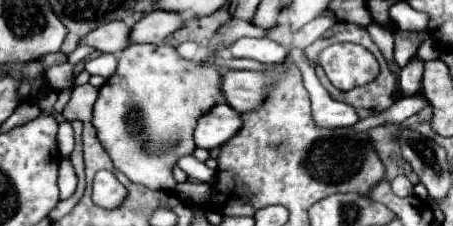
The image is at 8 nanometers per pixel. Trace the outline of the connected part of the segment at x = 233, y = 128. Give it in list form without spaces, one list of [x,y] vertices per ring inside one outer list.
[[[219,104],[199,120],[195,130],[195,144],[197,148],[205,150],[219,148],[227,142],[227,138],[233,138],[233,134],[237,134],[241,126],[241,114],[229,104]]]

